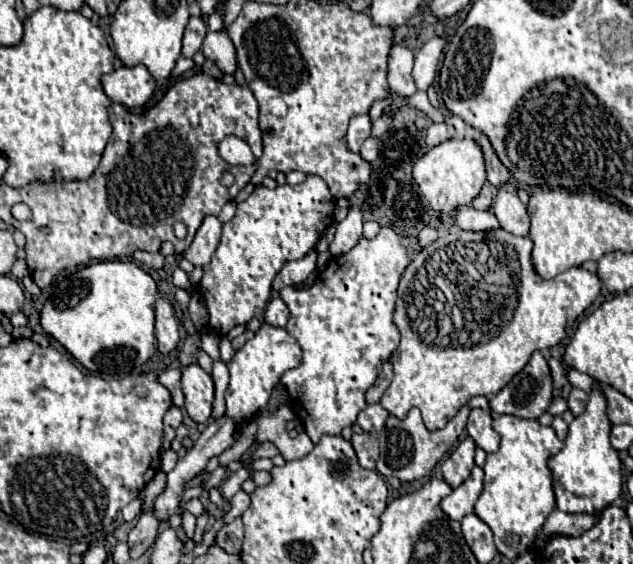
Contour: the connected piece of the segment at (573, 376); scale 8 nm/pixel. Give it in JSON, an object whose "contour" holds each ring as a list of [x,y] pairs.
{"contour":[[[570,369],[570,371],[568,371],[568,381],[570,381],[572,387],[582,389],[582,391],[586,391],[586,393],[590,393],[590,391],[592,391],[592,385],[596,383],[594,377],[590,377],[590,375],[586,375],[586,373],[580,373],[580,371],[576,371],[576,369]]]}

